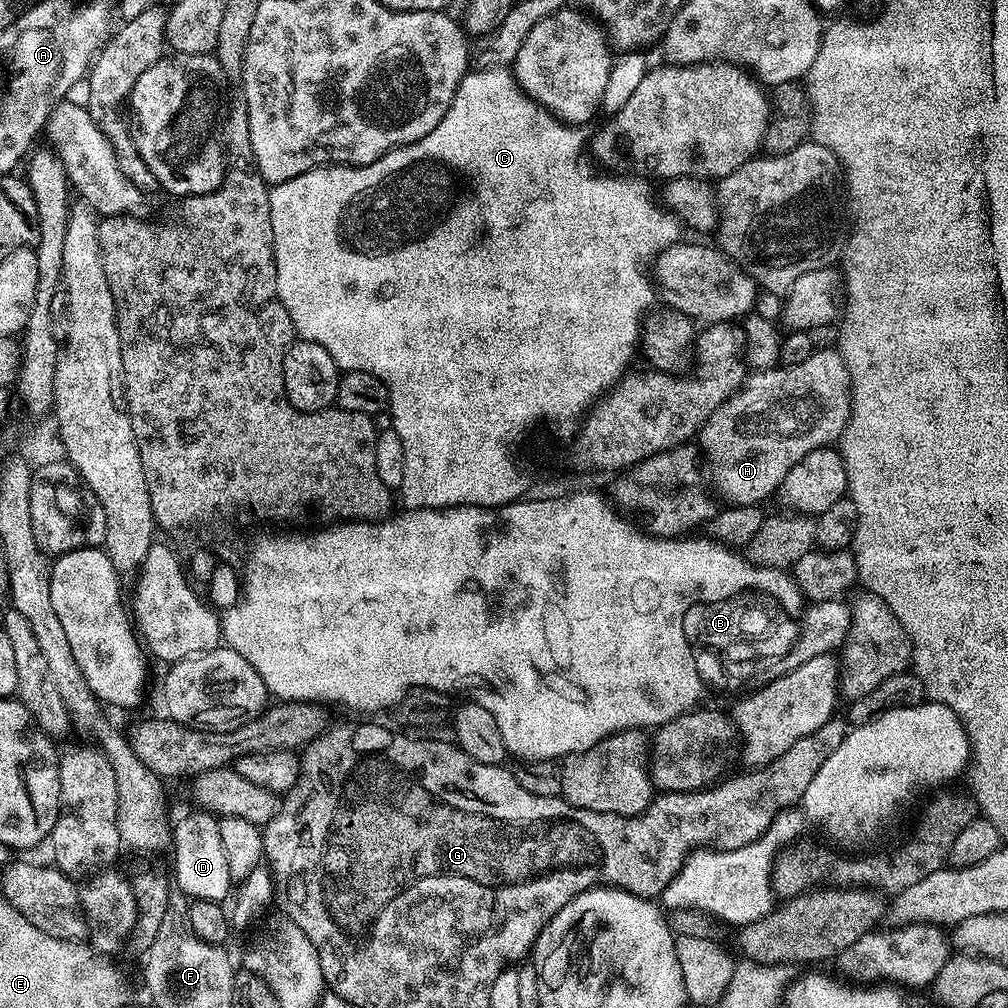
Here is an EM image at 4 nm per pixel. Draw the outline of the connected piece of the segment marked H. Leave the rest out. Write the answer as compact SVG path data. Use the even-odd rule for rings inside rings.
M824 348L821 352L816 350L809 351L808 356L804 360L799 360L796 364L787 366L777 366L775 368L765 368L756 370L745 379L744 385L739 388L730 399L724 400L722 406L718 406L718 410L714 410L714 414L710 414L710 418L704 423L703 428L698 433L698 444L702 449L703 455L712 463L712 472L716 475L716 484L720 487L719 495L728 499L729 505L753 504L759 505L762 500L766 499L772 491L779 489L784 483L786 474L790 474L790 470L794 466L798 466L798 462L802 462L802 458L806 458L806 454L810 454L819 448L827 448L835 445L840 439L840 435L844 433L844 428L848 424L848 419L852 414L852 380L848 376L848 371L844 365L844 360L840 356L839 351Z

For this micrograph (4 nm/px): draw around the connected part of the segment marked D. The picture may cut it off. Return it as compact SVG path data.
M195 811L186 813L177 824L175 821L170 832L170 849L176 855L175 887L179 891L181 888L189 901L227 901L234 888L234 878L230 874L230 866L226 866L226 853L222 851L220 821L211 812Z

